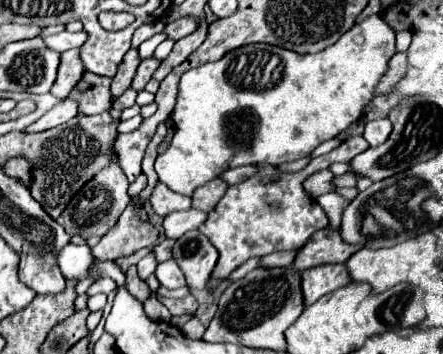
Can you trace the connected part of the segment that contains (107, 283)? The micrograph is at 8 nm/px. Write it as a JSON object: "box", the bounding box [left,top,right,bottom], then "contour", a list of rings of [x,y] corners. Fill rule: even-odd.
{"box":[87,278,115,296],"contour":[[[105,278],[105,280],[97,280],[97,282],[93,282],[93,284],[89,286],[89,290],[87,290],[87,296],[95,296],[95,294],[99,294],[99,292],[109,294],[111,290],[115,290],[115,284],[113,284],[113,280]]]}

